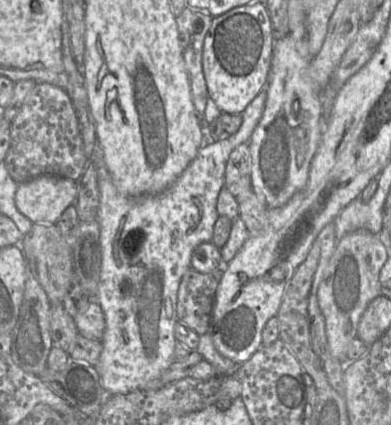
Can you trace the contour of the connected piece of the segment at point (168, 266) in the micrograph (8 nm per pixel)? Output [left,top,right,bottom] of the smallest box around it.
[90,87,266,395]

